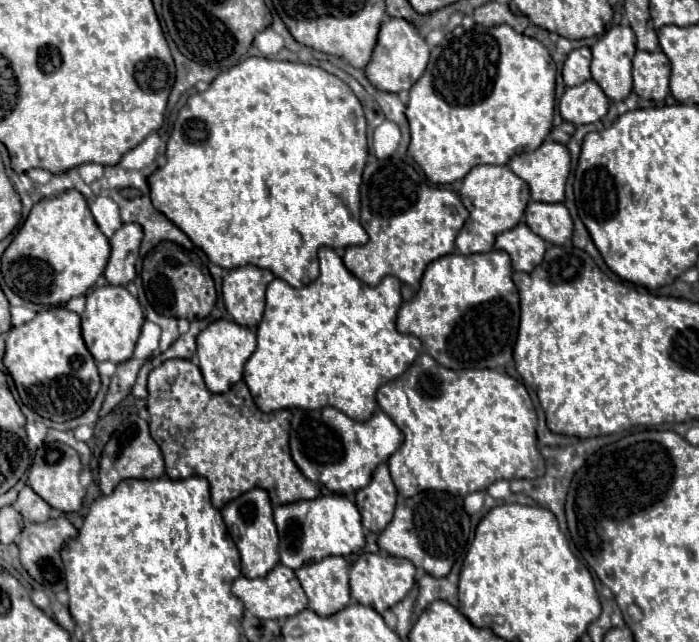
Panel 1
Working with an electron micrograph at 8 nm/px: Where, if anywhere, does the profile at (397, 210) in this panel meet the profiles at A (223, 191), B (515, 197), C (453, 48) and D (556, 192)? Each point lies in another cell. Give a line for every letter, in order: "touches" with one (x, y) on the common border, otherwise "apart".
A: touches (360, 211)
B: touches (465, 220)
C: touches (426, 178)
D: apart

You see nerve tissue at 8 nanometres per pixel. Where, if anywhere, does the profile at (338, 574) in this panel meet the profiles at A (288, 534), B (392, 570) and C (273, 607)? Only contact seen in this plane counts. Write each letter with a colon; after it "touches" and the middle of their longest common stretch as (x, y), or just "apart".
A: touches (320, 559)
B: touches (348, 584)
C: touches (302, 588)

